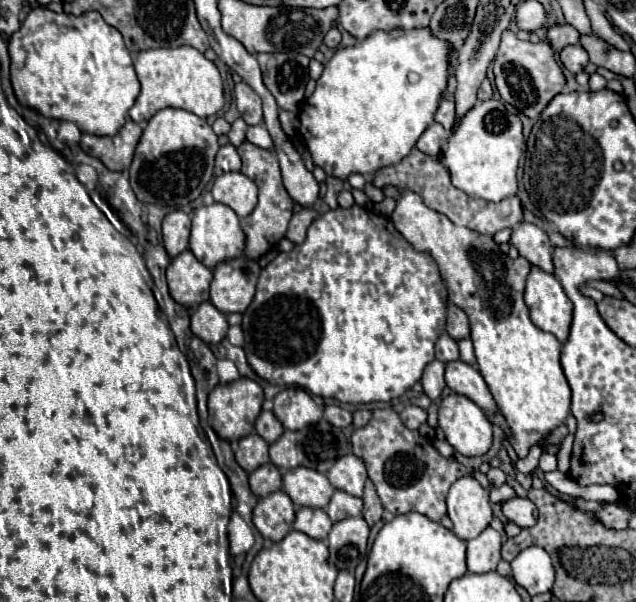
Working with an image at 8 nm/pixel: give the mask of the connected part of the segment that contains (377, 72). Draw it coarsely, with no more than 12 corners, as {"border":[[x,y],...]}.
{"border":[[452,44],[338,48],[300,108],[328,176],[398,164],[434,122]]}

